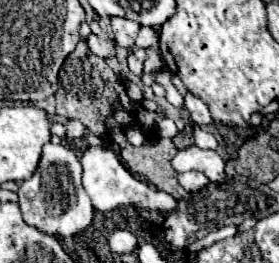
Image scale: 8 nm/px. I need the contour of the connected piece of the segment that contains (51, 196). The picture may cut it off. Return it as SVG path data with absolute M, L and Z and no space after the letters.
M52 142L44 144L42 158L34 176L20 184L18 196L24 222L50 236L62 236L62 238L74 236L86 230L94 216L92 202L82 188L80 160L70 148L62 144L52 144Z

